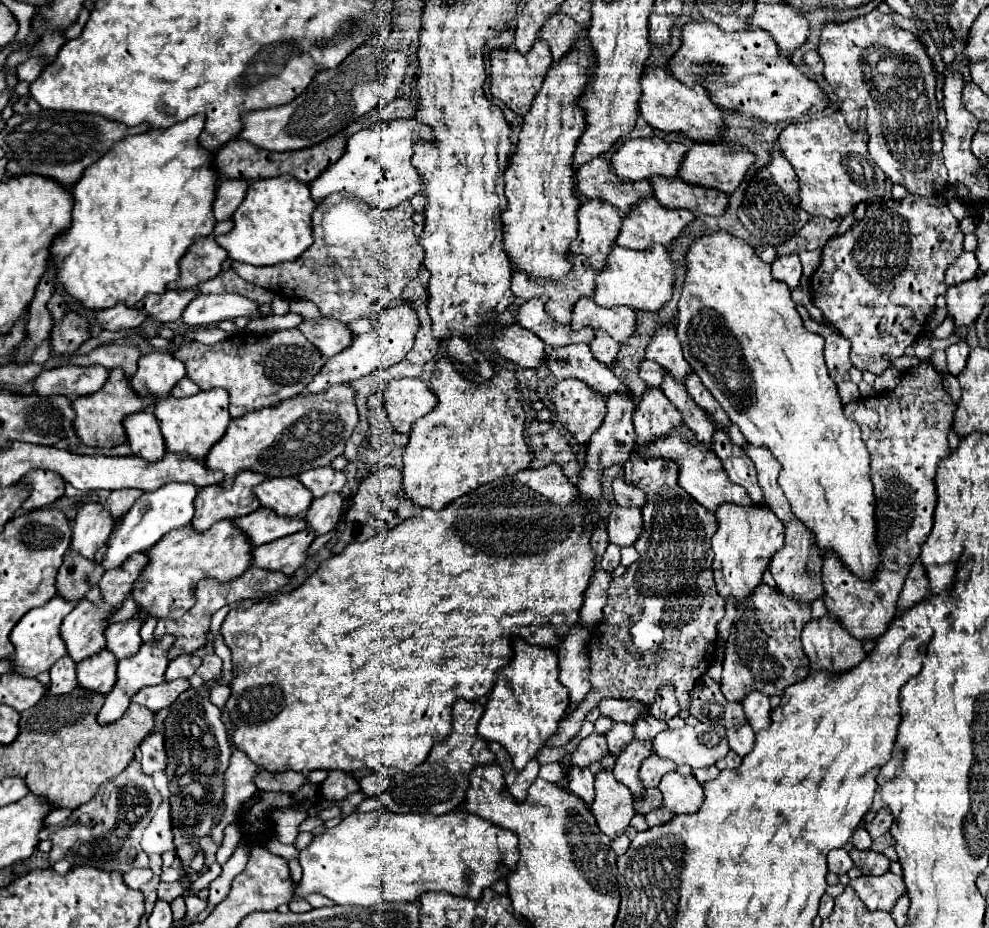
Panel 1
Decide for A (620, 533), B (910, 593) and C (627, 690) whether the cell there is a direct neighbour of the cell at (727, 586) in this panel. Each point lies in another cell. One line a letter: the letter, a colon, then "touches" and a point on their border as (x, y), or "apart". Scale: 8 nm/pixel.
A: apart
B: apart
C: touches (713, 558)

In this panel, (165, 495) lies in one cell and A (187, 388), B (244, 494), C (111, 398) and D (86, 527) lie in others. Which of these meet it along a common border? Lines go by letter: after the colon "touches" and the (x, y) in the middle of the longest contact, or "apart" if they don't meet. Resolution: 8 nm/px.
A: apart
B: touches (193, 507)
C: apart
D: touches (109, 532)

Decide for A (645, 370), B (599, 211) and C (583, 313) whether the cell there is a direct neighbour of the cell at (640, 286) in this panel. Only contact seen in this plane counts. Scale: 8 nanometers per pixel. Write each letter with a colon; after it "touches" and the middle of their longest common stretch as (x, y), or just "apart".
A: apart
B: touches (605, 258)
C: touches (612, 305)

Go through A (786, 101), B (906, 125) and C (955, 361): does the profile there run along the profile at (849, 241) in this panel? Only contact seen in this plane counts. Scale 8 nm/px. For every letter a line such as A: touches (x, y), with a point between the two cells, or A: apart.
A: apart
B: touches (924, 195)
C: apart

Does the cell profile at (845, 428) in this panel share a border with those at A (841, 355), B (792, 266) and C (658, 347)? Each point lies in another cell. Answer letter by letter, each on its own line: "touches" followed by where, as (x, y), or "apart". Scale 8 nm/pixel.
A: touches (823, 346)
B: touches (779, 279)
C: touches (681, 346)

